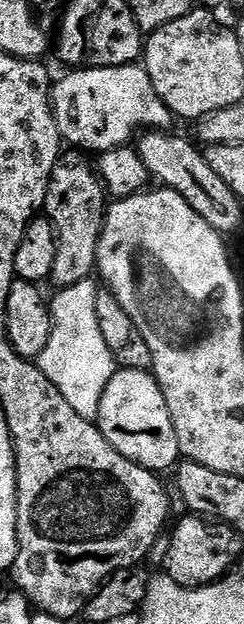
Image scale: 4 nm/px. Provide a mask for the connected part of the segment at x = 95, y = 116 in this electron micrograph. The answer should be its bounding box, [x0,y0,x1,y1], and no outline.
[50,63,172,154]

